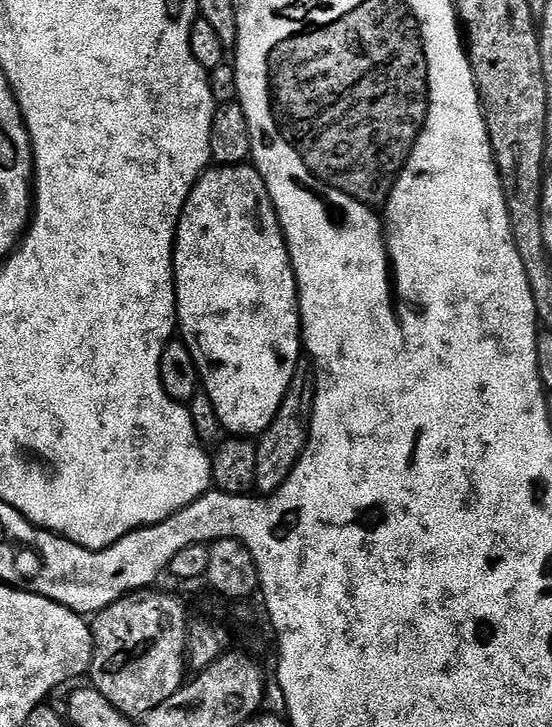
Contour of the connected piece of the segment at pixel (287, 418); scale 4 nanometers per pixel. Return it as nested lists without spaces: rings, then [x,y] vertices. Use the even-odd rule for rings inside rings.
[[[308,362],[296,365],[296,373],[286,390],[286,398],[282,398],[282,406],[278,414],[270,422],[270,426],[255,441],[258,454],[258,466],[254,466],[256,475],[255,491],[262,496],[277,492],[290,478],[294,466],[298,466],[300,455],[308,441],[308,421],[312,415],[312,403],[316,393],[316,373]]]

